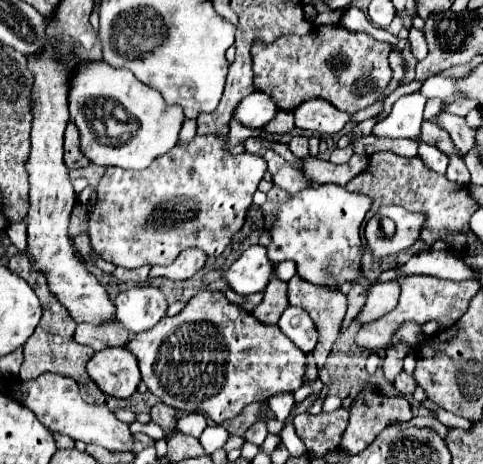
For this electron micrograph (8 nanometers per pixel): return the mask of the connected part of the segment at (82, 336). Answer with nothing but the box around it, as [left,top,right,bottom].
[74,323,128,351]

